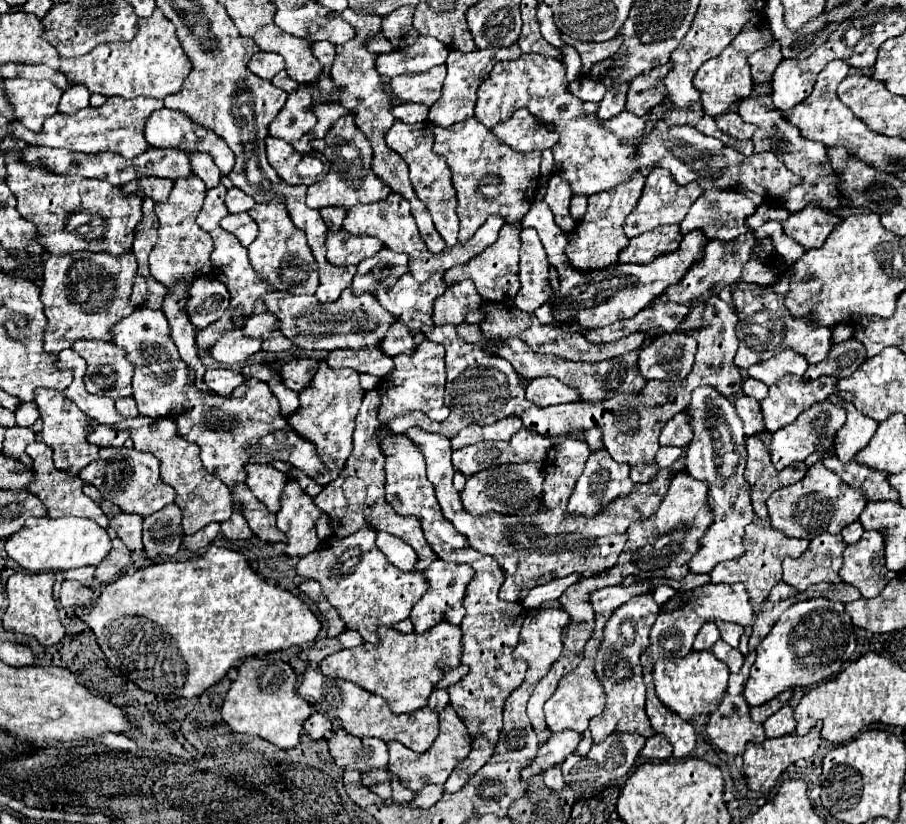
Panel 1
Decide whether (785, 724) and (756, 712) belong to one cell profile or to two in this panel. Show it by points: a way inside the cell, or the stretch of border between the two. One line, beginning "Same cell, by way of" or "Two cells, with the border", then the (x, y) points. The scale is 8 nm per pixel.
Two cells, with the border (763, 724), (769, 717), (771, 717), (771, 715), (773, 715), (773, 713), (780, 711), (781, 707), (784, 707), (786, 704), (788, 704)

